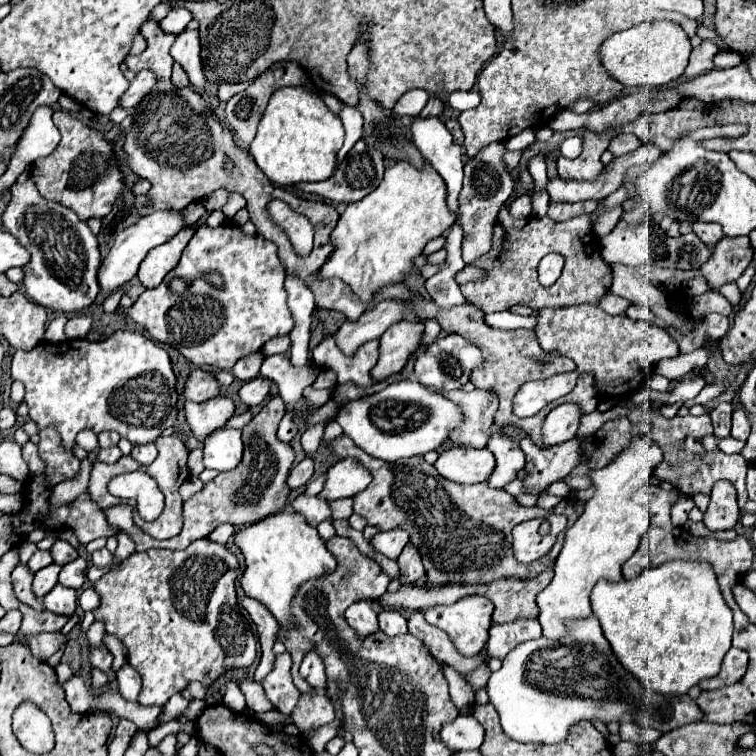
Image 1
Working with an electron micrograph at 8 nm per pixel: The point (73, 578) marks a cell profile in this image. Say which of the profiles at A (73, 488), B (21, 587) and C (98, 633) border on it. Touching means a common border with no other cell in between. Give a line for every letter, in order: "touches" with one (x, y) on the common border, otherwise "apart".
A: apart
B: apart
C: apart

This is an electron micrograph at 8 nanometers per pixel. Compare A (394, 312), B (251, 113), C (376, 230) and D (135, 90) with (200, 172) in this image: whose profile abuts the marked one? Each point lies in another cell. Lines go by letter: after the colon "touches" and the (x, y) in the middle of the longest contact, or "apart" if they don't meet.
A: touches (357, 318)
B: touches (231, 131)
C: touches (336, 277)
D: touches (152, 89)

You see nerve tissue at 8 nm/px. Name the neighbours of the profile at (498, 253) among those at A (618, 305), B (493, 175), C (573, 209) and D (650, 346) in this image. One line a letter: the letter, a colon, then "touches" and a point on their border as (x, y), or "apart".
A: touches (602, 297)
B: touches (495, 221)
C: touches (566, 220)
D: touches (566, 306)

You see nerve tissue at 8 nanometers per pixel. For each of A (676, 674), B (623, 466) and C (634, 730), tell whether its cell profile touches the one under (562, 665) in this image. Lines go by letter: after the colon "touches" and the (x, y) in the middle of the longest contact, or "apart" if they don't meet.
A: touches (616, 655)
B: touches (568, 628)
C: touches (627, 720)

